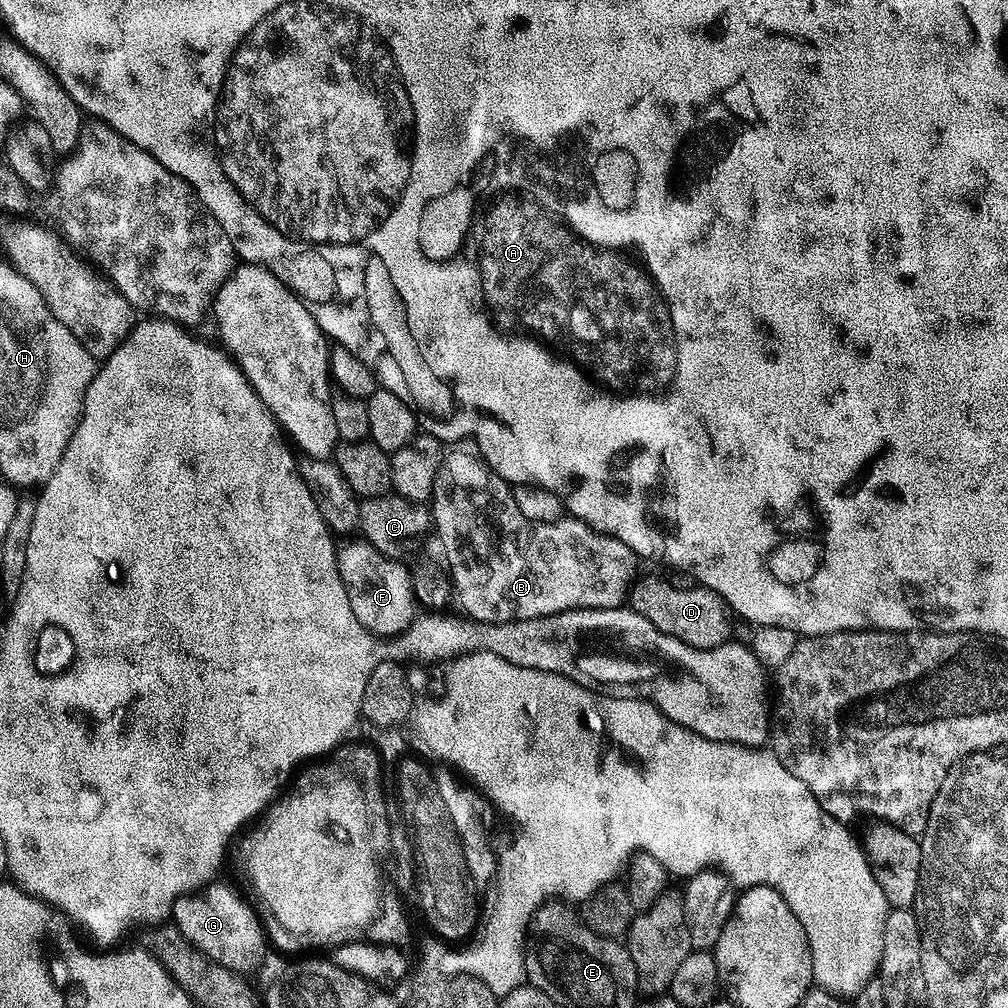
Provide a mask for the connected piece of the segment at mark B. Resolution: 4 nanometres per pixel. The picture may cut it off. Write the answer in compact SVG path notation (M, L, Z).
M456 446L456 448L451 452L451 450L445 451L442 462L440 463L440 469L438 470L438 478L434 482L434 490L432 491L432 499L430 501L430 520L434 525L434 536L440 539L440 544L444 547L444 552L448 555L448 560L446 559L446 568L450 573L451 587L454 589L454 596L457 600L460 599L460 604L464 609L462 609L463 615L465 617L472 617L474 620L481 620L484 623L502 623L502 622L514 622L515 620L525 620L526 618L542 618L543 616L549 616L550 614L558 614L559 612L565 612L566 610L574 610L575 608L619 608L628 599L628 593L637 579L638 571L636 572L636 563L638 563L638 557L635 552L630 550L630 546L626 546L622 542L618 542L613 536L604 536L601 532L595 532L590 525L584 524L575 518L561 518L554 521L553 524L543 524L542 522L530 522L530 518L522 518L522 510L518 510L518 506L514 506L514 494L512 493L512 488L510 487L507 480L503 480L500 475L498 475L494 469L489 466L475 451L463 452L463 447Z

